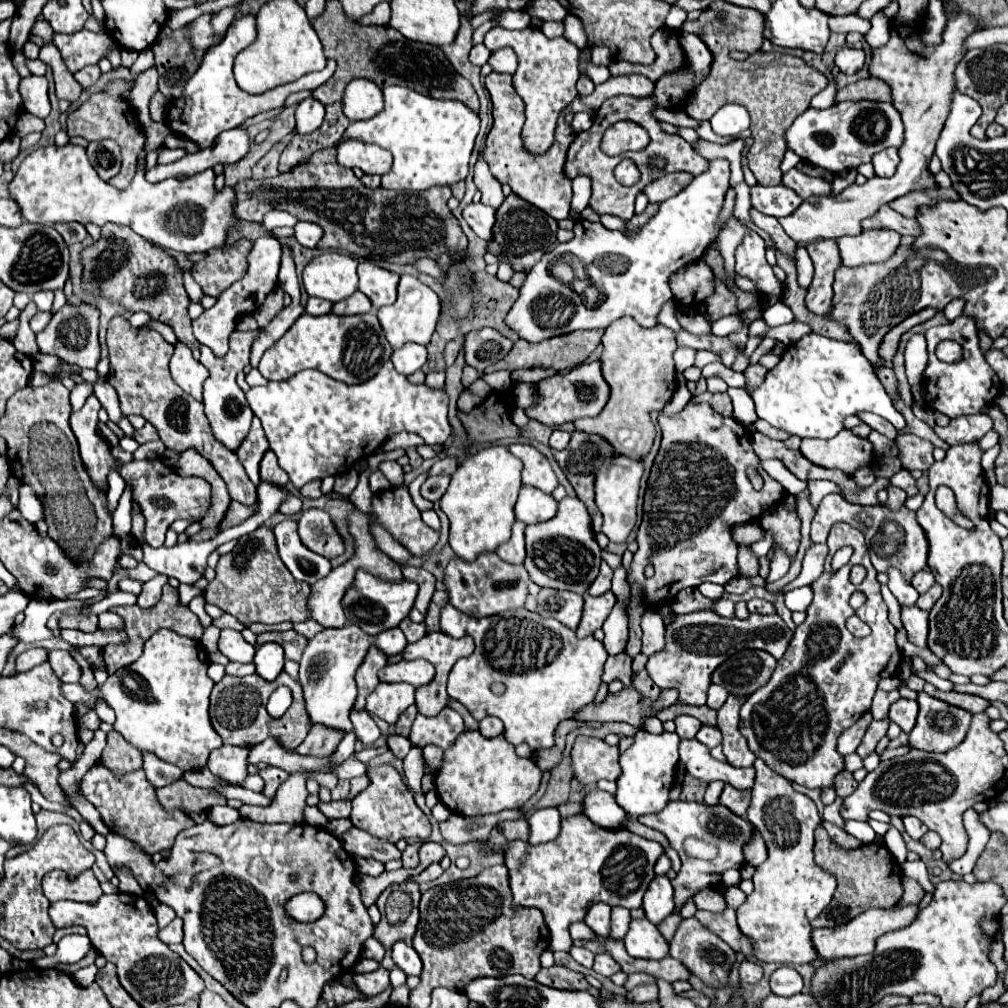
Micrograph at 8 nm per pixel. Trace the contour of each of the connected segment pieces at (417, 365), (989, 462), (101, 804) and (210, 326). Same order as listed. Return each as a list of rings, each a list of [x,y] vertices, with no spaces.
[[[407,343],[401,349],[395,349],[391,355],[395,369],[403,375],[411,375],[417,369],[421,369],[425,359],[427,359],[427,349],[417,343]]]
[[[997,443],[994,447],[985,452],[981,459],[983,471],[987,473],[990,469],[994,468],[995,459],[1000,453],[1000,445]]]
[[[95,763],[81,779],[79,791],[89,803],[95,805],[95,809],[101,813],[101,817],[103,817],[105,825],[111,829],[111,833],[127,837],[147,855],[155,855],[163,849],[171,849],[177,833],[195,825],[185,813],[167,811],[161,807],[161,803],[155,795],[155,787],[147,781],[147,777],[141,769],[119,777],[113,771],[109,771],[105,765]]]
[[[263,235],[253,243],[253,249],[249,251],[247,257],[247,273],[243,275],[243,279],[235,281],[229,289],[225,289],[215,305],[211,309],[205,309],[197,319],[191,321],[193,325],[193,335],[201,345],[207,345],[215,357],[223,357],[227,353],[227,341],[229,335],[235,331],[235,323],[237,317],[241,315],[249,315],[253,311],[257,311],[263,301],[267,299],[267,295],[277,287],[277,273],[279,273],[279,265],[281,265],[281,245],[275,237],[271,235]]]

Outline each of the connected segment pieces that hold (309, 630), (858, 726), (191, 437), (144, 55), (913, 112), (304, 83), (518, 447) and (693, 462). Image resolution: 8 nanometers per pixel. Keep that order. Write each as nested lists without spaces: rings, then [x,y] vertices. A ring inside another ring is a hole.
[[[307,619],[307,621],[303,621],[303,623],[295,623],[295,625],[293,625],[293,629],[295,629],[297,633],[305,635],[307,639],[311,639],[311,637],[313,637],[315,633],[319,633],[323,627],[321,627],[321,625],[315,625],[315,621]]]
[[[865,713],[855,725],[851,725],[847,731],[841,733],[839,743],[837,743],[837,749],[839,749],[841,755],[855,753],[855,749],[859,747],[859,743],[861,743],[861,739],[863,739],[863,735],[865,735],[865,731],[867,731],[867,727],[869,727],[871,721],[873,721],[871,713]]]
[[[113,317],[107,327],[107,349],[109,349],[109,385],[117,391],[123,415],[143,415],[157,431],[167,449],[185,451],[195,449],[203,455],[213,469],[223,477],[231,499],[239,497],[255,497],[255,485],[247,473],[243,473],[243,465],[235,453],[227,453],[223,445],[211,437],[211,427],[207,425],[207,417],[203,413],[203,403],[185,393],[169,373],[169,359],[173,353],[173,345],[167,343],[155,331],[139,331],[129,325],[125,317]]]
[[[146,49],[145,51],[141,51],[137,58],[137,61],[130,67],[133,75],[137,75],[140,72],[143,72],[154,65],[154,55],[152,50]]]
[[[897,1],[890,2],[885,9],[883,9],[883,15],[889,19],[889,31],[891,31],[891,39],[879,47],[879,49],[873,49],[873,57],[869,61],[869,75],[875,77],[875,79],[881,79],[885,81],[889,87],[891,87],[891,99],[893,99],[893,105],[895,109],[901,113],[901,119],[905,123],[905,143],[903,147],[899,149],[899,157],[901,157],[901,163],[897,165],[897,173],[893,177],[881,178],[872,177],[867,179],[865,185],[851,185],[847,187],[839,197],[811,197],[807,201],[801,203],[801,207],[779,219],[785,233],[793,239],[793,241],[817,241],[819,237],[821,239],[839,239],[839,237],[845,237],[845,235],[857,235],[859,233],[859,223],[861,219],[873,215],[881,205],[905,195],[905,193],[911,193],[913,189],[927,189],[927,185],[931,187],[937,187],[935,185],[935,179],[933,179],[933,173],[927,169],[931,157],[933,157],[933,151],[935,151],[935,143],[939,139],[939,133],[943,129],[943,123],[951,111],[951,101],[953,101],[953,91],[955,91],[955,67],[959,65],[959,61],[963,59],[965,55],[965,39],[971,37],[973,33],[977,33],[979,29],[983,29],[983,23],[973,19],[971,13],[963,13],[957,9],[955,3],[943,3],[945,7],[945,15],[947,15],[947,27],[941,35],[941,43],[939,45],[925,45],[921,41],[921,35],[923,35],[923,21],[919,23],[909,23],[905,25],[899,17],[897,17],[897,11],[899,11],[899,5]]]
[[[239,15],[229,33],[225,35],[225,39],[211,47],[205,57],[203,57],[203,63],[199,67],[199,71],[187,81],[185,89],[183,89],[183,95],[181,95],[181,101],[173,101],[171,103],[171,109],[169,109],[169,115],[167,115],[167,127],[173,131],[173,133],[179,133],[179,135],[185,135],[185,137],[193,137],[193,143],[199,147],[199,149],[205,149],[209,147],[217,137],[219,133],[223,133],[225,129],[235,129],[239,125],[243,125],[249,117],[255,117],[263,111],[269,111],[269,109],[277,109],[285,103],[285,99],[295,93],[295,91],[303,91],[303,89],[317,89],[319,85],[323,85],[333,73],[335,73],[335,61],[333,59],[327,59],[327,67],[323,71],[317,71],[317,73],[309,73],[309,75],[303,75],[301,79],[297,79],[295,83],[287,83],[279,89],[271,89],[263,95],[251,95],[251,93],[245,93],[237,87],[235,79],[233,79],[233,61],[237,57],[239,51],[243,51],[251,41],[255,41],[255,17],[253,15]]]
[[[513,443],[509,451],[519,457],[525,465],[523,469],[523,485],[531,485],[541,489],[543,493],[551,493],[557,487],[557,477],[543,453],[539,453],[533,445],[527,443]]]
[[[689,401],[675,415],[665,415],[661,411],[659,427],[663,433],[663,441],[645,489],[643,521],[637,531],[639,549],[633,555],[631,567],[627,571],[629,585],[641,587],[641,597],[647,607],[659,607],[663,603],[669,603],[675,599],[679,591],[695,589],[707,581],[727,585],[731,579],[737,579],[739,577],[737,545],[731,539],[731,527],[737,523],[759,519],[763,513],[773,509],[785,497],[785,489],[759,467],[759,459],[751,449],[749,429],[737,423],[735,419],[719,415],[707,403]],[[749,467],[753,467],[761,475],[763,479],[761,491],[753,489],[747,477]],[[649,565],[653,567],[653,575],[645,577],[645,569]]]

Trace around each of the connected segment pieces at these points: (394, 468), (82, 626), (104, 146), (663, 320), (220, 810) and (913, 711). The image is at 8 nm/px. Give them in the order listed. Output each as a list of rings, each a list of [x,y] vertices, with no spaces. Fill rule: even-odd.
[[[386,460],[383,461],[379,465],[379,470],[395,487],[399,487],[401,483],[404,481],[404,471],[403,468],[400,465],[397,465],[395,461],[393,460]]]
[[[61,615],[59,617],[61,629],[79,629],[85,633],[97,631],[97,615]]]
[[[111,139],[93,141],[87,145],[87,155],[93,169],[99,173],[103,181],[109,181],[121,169],[121,151],[117,141],[111,141]]]
[[[671,298],[663,305],[658,315],[658,321],[659,323],[665,325],[666,327],[672,329],[675,333],[677,333],[681,326],[679,325],[675,317],[675,309],[677,309],[676,302],[673,298]]]
[[[213,807],[209,813],[209,819],[215,821],[217,825],[229,825],[229,823],[239,821],[241,815],[237,809],[231,809],[231,807]]]
[[[899,699],[891,705],[889,709],[889,719],[893,723],[897,723],[901,727],[901,731],[905,733],[911,733],[913,725],[915,725],[915,719],[917,719],[917,701],[909,701],[909,699]]]

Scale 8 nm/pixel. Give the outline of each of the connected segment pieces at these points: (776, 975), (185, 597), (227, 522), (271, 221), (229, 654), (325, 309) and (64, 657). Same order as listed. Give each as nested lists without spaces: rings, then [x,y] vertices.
[[[779,967],[771,975],[771,991],[781,997],[791,997],[803,991],[801,975],[791,967]]]
[[[179,585],[179,600],[182,605],[187,606],[189,602],[196,596],[203,594],[203,589],[195,587],[195,585]]]
[[[231,500],[229,508],[225,514],[224,519],[219,525],[219,532],[223,530],[238,525],[245,521],[248,517],[253,515],[258,509],[257,503],[253,506],[245,506],[237,501]]]
[[[269,211],[265,217],[263,217],[267,229],[275,229],[275,227],[295,227],[299,223],[297,217],[289,215],[289,213],[283,213],[283,211]]]
[[[221,629],[219,651],[229,661],[237,661],[237,663],[253,663],[253,655],[255,655],[255,647],[249,645],[243,639],[243,635],[233,629]]]
[[[309,297],[307,305],[305,305],[305,313],[309,315],[325,315],[329,313],[333,307],[331,301],[323,301],[323,299],[317,299],[317,297]]]
[[[49,651],[49,665],[63,683],[77,683],[81,679],[81,669],[69,651]]]

